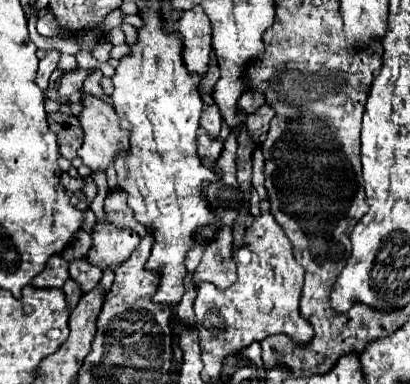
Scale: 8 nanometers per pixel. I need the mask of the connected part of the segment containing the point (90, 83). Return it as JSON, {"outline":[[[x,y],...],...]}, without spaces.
{"outline":[[[96,70],[96,72],[94,72],[94,74],[84,82],[84,92],[90,92],[92,96],[98,96],[98,98],[106,100],[110,106],[114,106],[114,104],[112,104],[112,100],[108,100],[108,96],[102,92],[100,80],[102,80],[102,72],[100,72],[100,70]]]}

